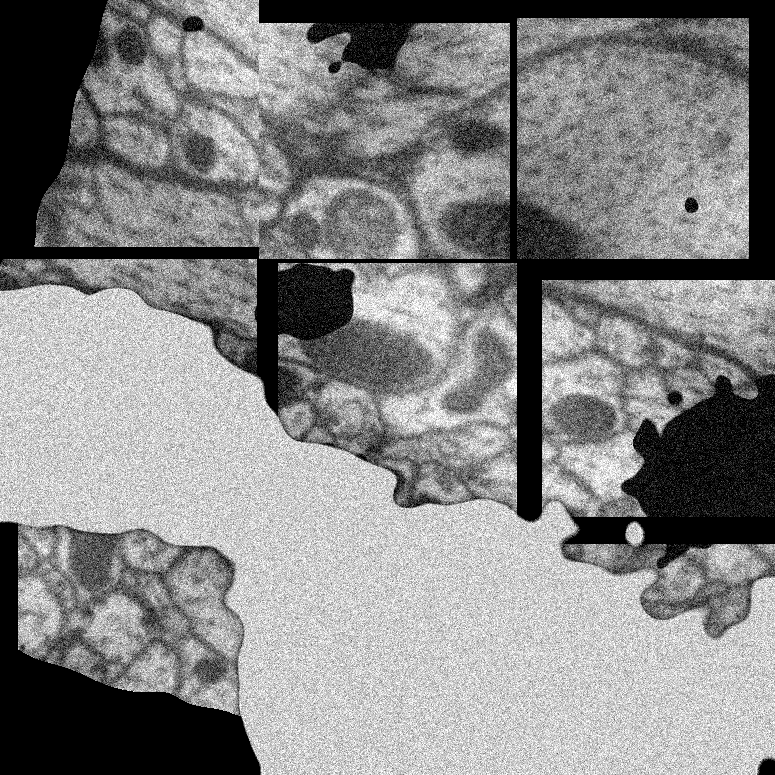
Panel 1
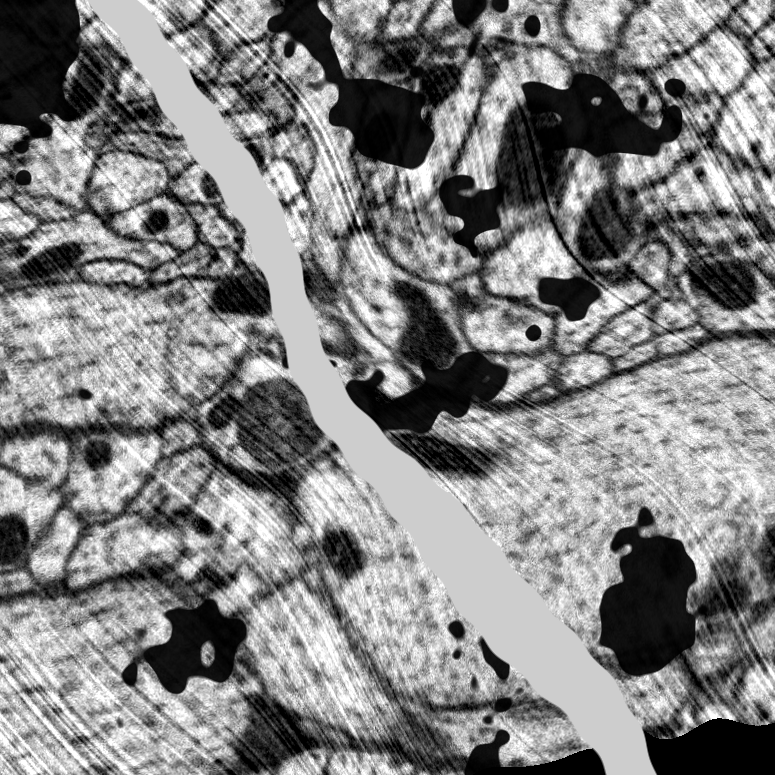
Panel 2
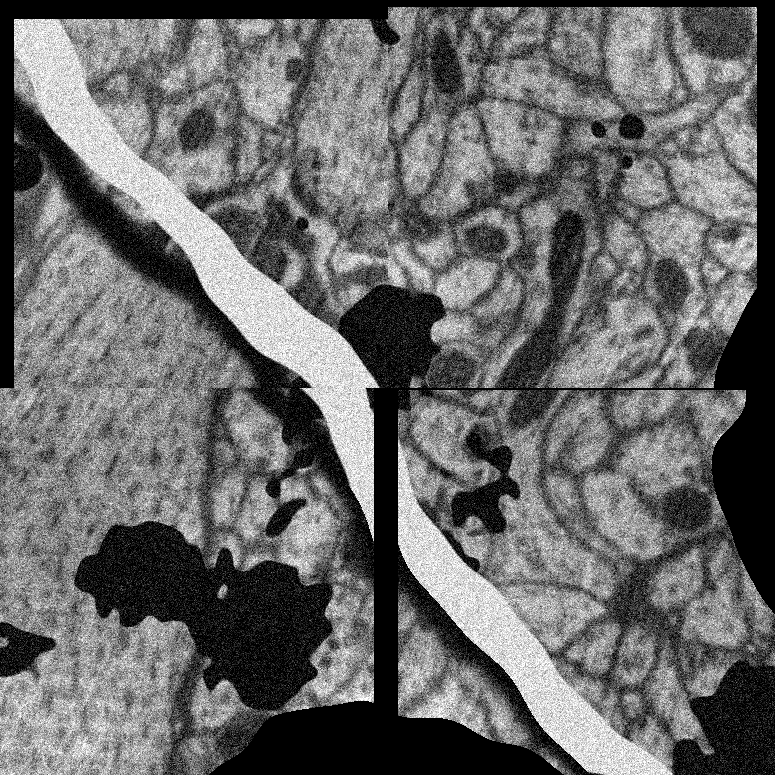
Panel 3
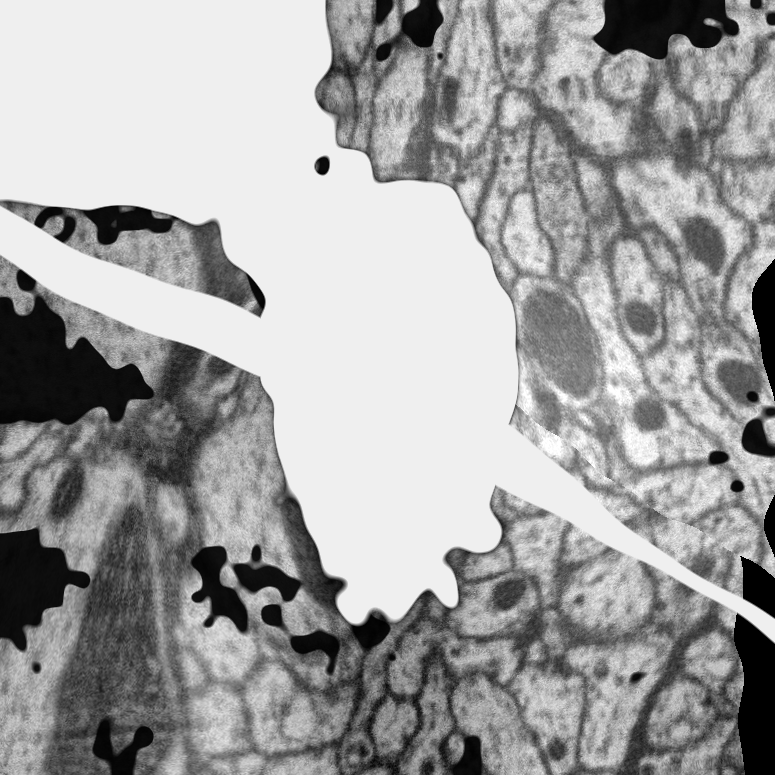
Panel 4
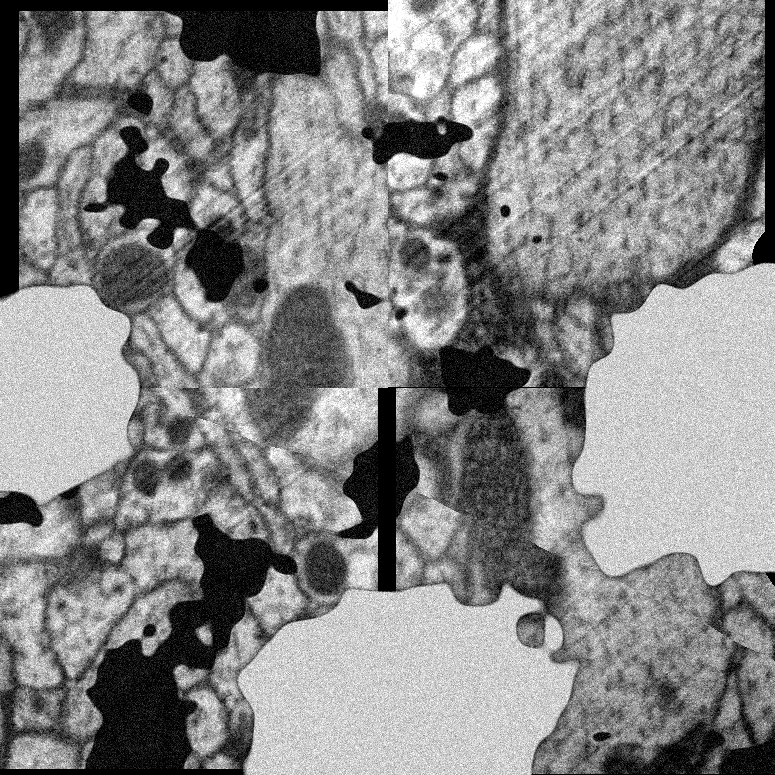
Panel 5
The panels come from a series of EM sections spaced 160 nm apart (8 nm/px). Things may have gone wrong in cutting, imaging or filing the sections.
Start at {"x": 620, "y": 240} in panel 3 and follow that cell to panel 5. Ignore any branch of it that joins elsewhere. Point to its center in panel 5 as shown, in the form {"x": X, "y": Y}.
{"x": 75, "y": 178}

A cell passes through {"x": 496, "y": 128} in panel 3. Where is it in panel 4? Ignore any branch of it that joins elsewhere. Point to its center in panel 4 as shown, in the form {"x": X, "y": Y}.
{"x": 529, "y": 251}

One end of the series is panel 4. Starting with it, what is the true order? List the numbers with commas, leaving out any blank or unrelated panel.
4, 5, 1, 2, 3

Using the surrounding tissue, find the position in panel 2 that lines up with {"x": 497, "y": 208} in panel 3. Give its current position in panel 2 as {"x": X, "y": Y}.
{"x": 187, "y": 190}

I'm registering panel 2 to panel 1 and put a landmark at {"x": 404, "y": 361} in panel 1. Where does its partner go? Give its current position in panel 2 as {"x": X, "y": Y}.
{"x": 340, "y": 291}

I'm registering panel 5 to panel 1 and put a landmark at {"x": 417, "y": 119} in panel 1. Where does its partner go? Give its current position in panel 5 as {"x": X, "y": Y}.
{"x": 548, "y": 305}

